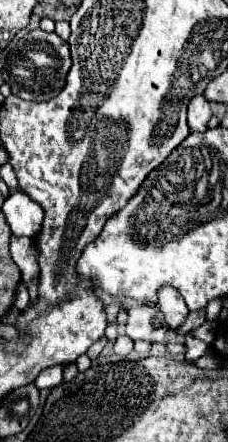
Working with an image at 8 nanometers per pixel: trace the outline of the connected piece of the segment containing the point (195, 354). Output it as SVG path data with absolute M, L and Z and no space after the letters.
M188 332L184 335L185 337L185 346L186 346L186 354L185 358L187 361L193 361L201 356L209 353L210 347L206 343L202 342L198 338L192 335L192 332Z

